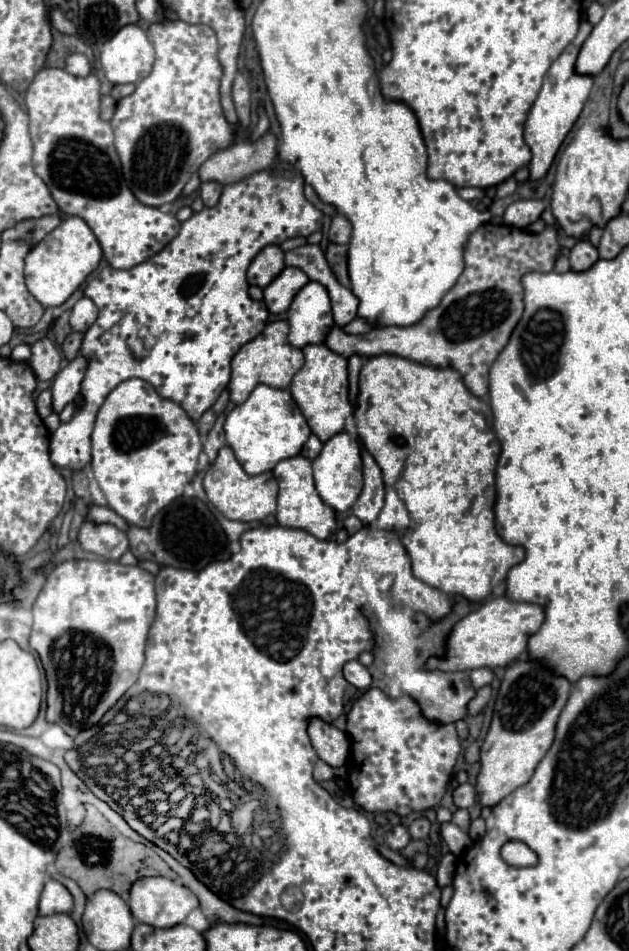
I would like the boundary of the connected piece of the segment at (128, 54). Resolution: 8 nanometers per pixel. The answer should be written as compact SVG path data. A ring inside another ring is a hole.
M128 24L104 42L100 64L112 84L140 82L152 72L154 46L138 24Z

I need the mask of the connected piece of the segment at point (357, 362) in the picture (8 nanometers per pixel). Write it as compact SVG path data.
M358 354L348 358L348 380L350 380L350 400L356 400L358 394L358 374L362 368L362 358Z

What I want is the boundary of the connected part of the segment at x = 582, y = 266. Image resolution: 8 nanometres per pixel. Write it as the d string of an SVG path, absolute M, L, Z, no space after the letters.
M580 240L570 250L570 266L574 268L574 272L584 272L586 268L590 268L590 264L596 262L598 262L598 250L586 240Z

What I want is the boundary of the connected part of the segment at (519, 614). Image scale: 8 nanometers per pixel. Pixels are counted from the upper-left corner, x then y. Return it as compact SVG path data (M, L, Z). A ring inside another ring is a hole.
M506 596L486 600L478 610L464 616L454 624L446 638L446 654L442 658L430 656L424 668L438 668L446 672L474 670L474 668L500 668L514 662L524 650L528 638L544 622L544 610L538 604L512 602Z

